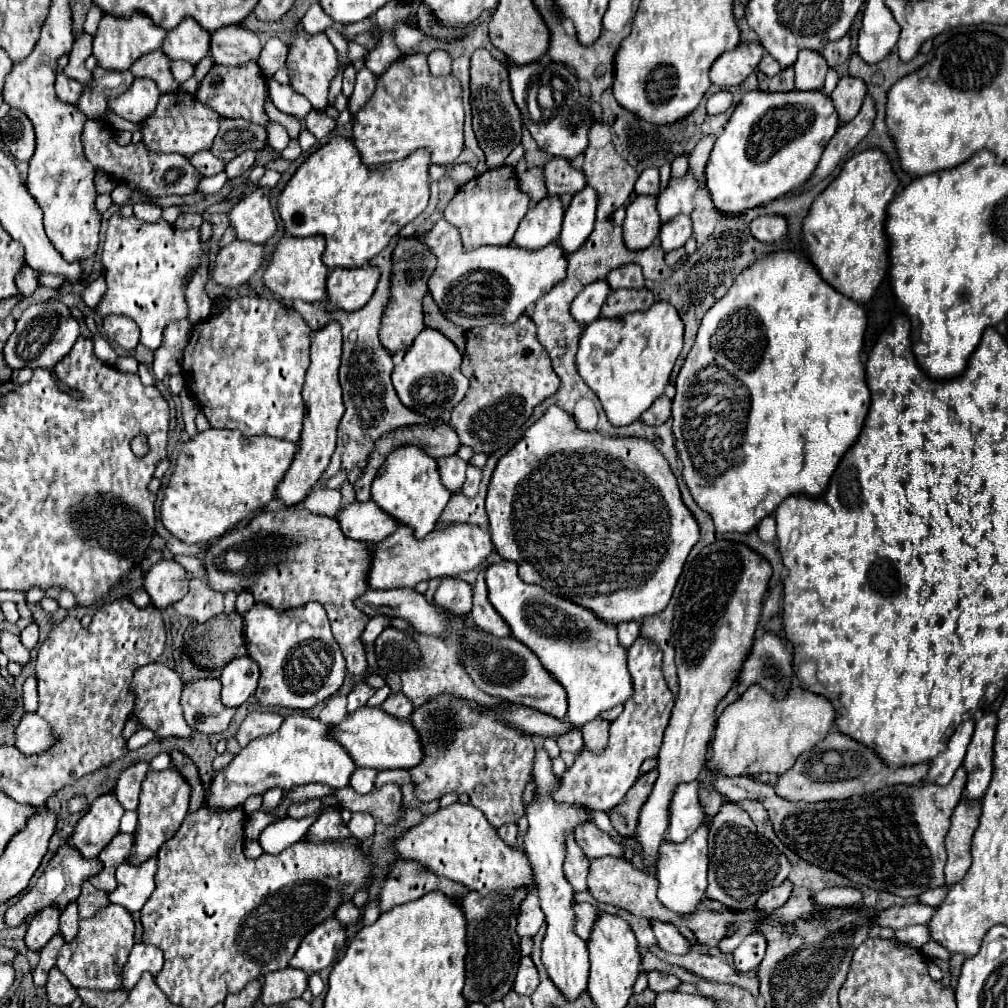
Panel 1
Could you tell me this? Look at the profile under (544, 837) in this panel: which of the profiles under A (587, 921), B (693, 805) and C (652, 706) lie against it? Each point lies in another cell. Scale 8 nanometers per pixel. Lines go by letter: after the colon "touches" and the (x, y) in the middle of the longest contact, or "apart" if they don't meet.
A: touches (575, 923)
B: apart
C: touches (567, 801)

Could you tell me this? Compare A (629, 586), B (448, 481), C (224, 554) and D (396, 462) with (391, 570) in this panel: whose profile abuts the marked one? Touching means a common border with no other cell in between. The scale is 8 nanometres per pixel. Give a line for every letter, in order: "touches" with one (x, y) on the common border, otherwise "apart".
A: touches (490, 537)
B: apart
C: touches (370, 567)
D: touches (414, 531)

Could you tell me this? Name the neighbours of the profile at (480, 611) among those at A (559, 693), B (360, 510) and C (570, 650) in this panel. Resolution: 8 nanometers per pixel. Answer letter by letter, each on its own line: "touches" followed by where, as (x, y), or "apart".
A: touches (493, 635)
B: apart
C: touches (494, 606)

